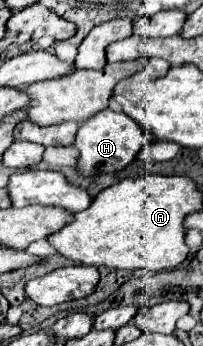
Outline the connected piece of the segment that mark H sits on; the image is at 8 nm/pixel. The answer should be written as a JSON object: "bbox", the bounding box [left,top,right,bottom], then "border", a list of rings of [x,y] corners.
{"bbox":[74,108,150,176],"border":[[[106,108],[80,124],[80,130],[74,142],[74,146],[80,150],[78,170],[84,176],[118,172],[126,168],[148,146],[148,142],[150,142],[150,136],[148,132],[144,132],[144,128],[140,128],[140,124],[132,122],[130,116],[126,116],[124,112],[114,112]]]}

